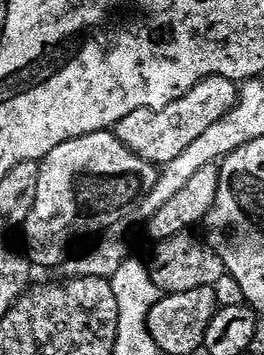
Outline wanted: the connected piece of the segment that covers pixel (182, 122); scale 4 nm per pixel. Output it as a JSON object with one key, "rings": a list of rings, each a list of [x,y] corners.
{"rings":[[[207,76],[202,78],[190,90],[186,90],[174,102],[166,102],[161,108],[139,108],[130,110],[114,126],[114,131],[119,140],[135,156],[149,160],[150,163],[163,166],[170,162],[170,158],[186,150],[202,130],[207,130],[213,122],[218,122],[230,110],[230,106],[236,101],[238,91],[237,81],[225,76]]]}

